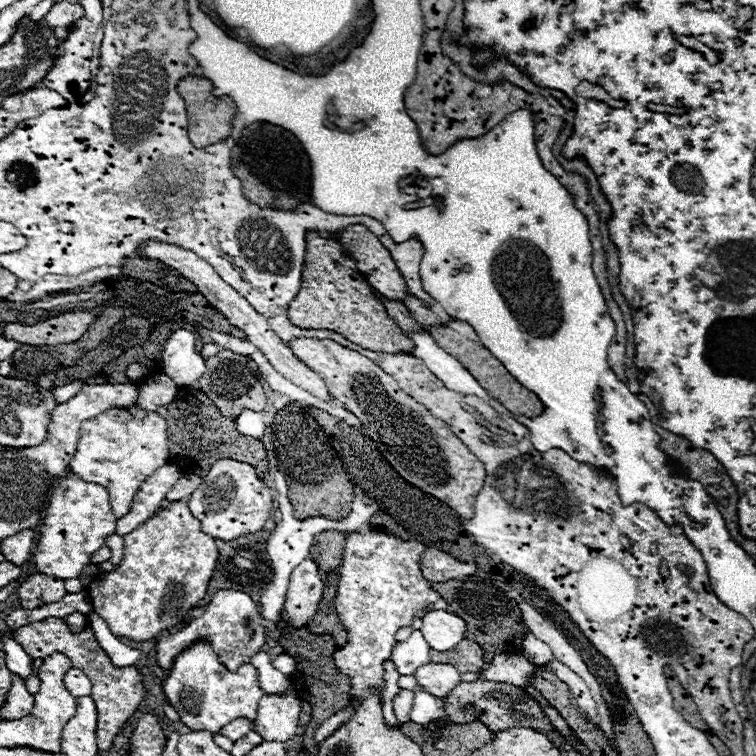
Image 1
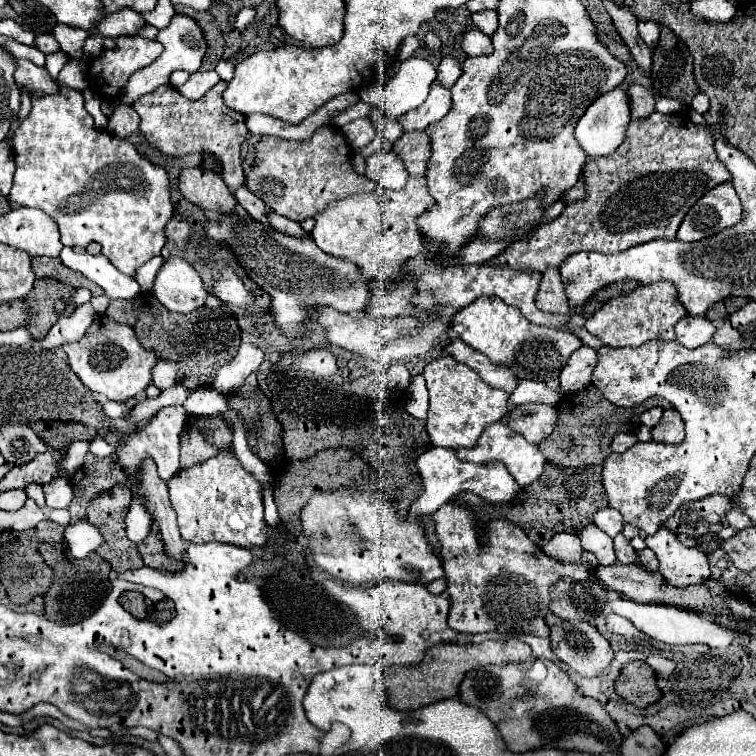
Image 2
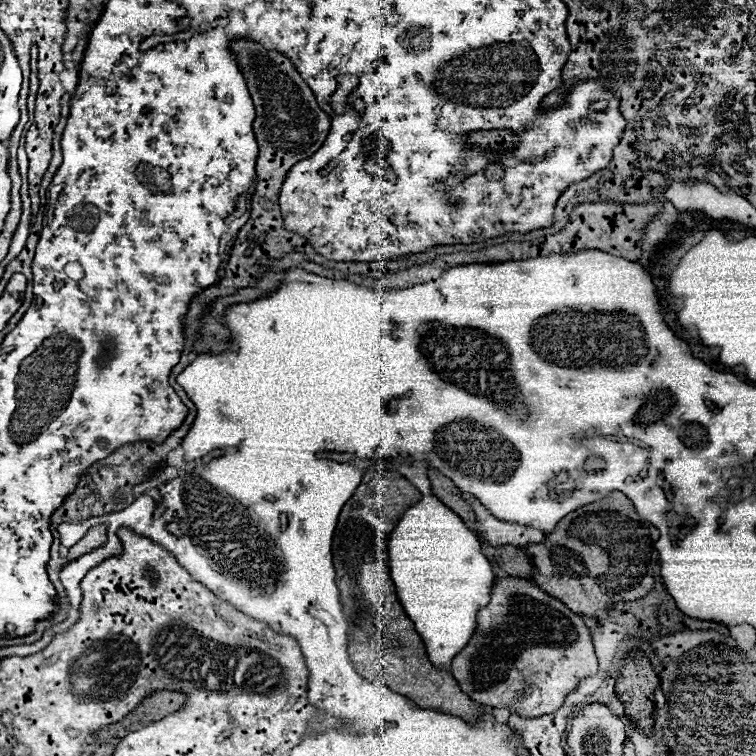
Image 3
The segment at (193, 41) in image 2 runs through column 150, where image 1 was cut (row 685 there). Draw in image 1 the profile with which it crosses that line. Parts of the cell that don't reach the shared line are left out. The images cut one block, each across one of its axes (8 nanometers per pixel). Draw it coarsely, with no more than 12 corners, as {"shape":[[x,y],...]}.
{"shape":[[70,668],[64,686],[72,696],[90,696],[92,682],[78,668]]}

